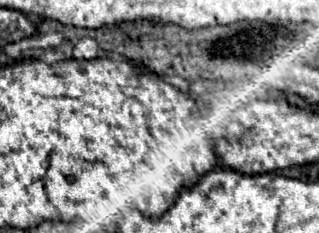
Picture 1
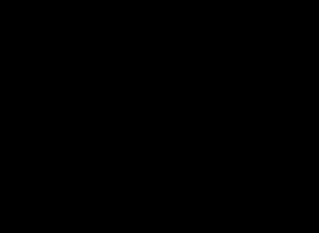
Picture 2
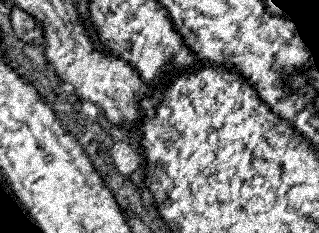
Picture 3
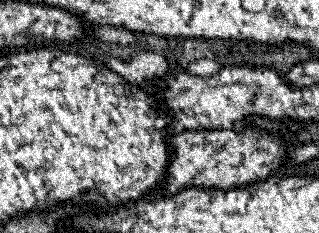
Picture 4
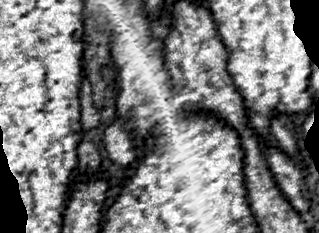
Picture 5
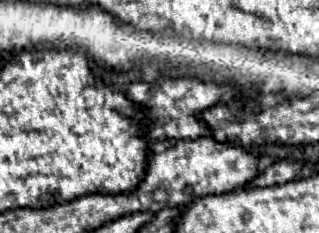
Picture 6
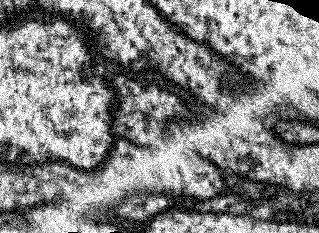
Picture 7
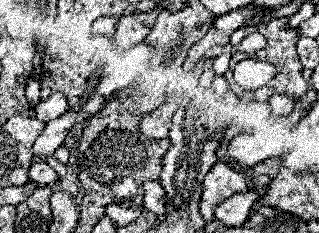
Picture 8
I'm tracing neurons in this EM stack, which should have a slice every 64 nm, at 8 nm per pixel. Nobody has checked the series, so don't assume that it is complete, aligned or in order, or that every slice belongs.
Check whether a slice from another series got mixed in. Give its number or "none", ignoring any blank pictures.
8

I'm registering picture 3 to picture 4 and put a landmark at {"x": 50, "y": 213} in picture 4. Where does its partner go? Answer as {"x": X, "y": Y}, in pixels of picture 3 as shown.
{"x": 303, "y": 141}

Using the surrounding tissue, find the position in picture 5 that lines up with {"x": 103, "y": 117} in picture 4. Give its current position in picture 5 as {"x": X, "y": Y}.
{"x": 170, "y": 177}

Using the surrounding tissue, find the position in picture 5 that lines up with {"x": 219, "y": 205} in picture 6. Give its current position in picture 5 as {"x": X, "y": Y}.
{"x": 239, "y": 52}

